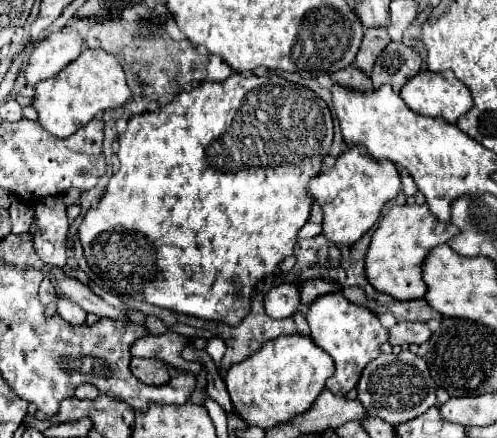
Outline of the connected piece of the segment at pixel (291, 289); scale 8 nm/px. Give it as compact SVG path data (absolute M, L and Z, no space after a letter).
M281 283L271 287L265 293L265 313L271 319L285 319L297 311L299 305L299 289L293 283Z

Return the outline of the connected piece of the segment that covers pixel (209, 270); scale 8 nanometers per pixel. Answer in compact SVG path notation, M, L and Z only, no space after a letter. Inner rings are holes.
M233 73L225 81L219 83L205 81L191 91L183 91L175 95L171 103L155 111L133 115L127 123L127 131L117 139L119 143L117 155L121 167L111 177L101 201L87 211L79 227L79 241L83 245L91 271L97 277L101 277L101 281L121 297L135 299L137 291L141 291L141 297L151 305L201 317L201 319L219 319L225 321L227 325L239 325L251 309L251 295L255 291L255 285L261 279L273 275L275 267L293 253L293 247L297 243L297 233L307 223L311 213L313 199L307 195L307 183L311 177L315 177L321 171L323 157L331 151L331 141L333 141L333 119L327 103L321 97L317 97L311 89L295 85L279 75L257 77L257 75Z

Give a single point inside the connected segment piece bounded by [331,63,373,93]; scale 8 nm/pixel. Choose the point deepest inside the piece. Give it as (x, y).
(351, 76)

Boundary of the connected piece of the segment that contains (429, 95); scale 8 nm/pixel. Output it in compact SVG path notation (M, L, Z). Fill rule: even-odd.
M421 71L419 75L411 77L403 85L401 97L409 105L409 109L413 109L415 113L425 115L425 117L443 117L447 123L457 123L459 115L467 113L471 109L471 105L473 105L469 89L451 71L445 71L445 73Z

